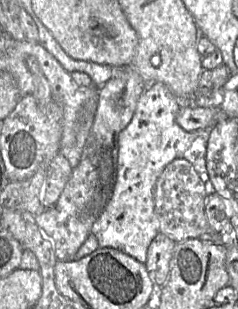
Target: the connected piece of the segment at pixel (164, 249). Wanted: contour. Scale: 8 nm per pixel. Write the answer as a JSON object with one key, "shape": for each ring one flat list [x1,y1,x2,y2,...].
{"shape":[[159,232,147,249,145,266,156,288,161,288,167,281,175,246,174,241]]}

